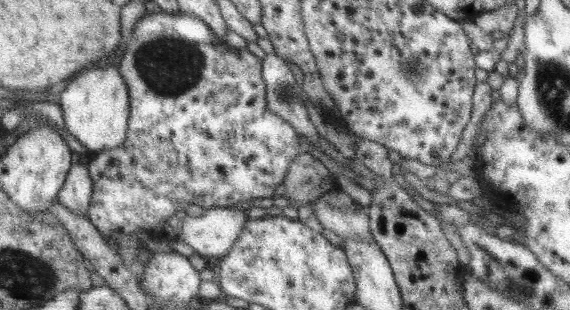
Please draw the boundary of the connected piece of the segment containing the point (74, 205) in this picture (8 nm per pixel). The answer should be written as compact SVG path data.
M71 165L60 191L58 203L66 210L77 215L85 215L90 206L92 194L92 180L88 176L88 169L78 165Z

